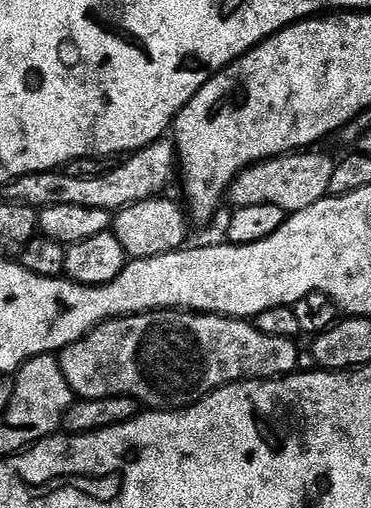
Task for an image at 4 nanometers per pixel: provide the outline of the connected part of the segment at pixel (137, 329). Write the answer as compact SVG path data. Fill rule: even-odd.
M150 310L147 314L130 314L119 318L112 318L110 322L95 327L87 336L83 336L77 342L60 351L59 357L63 376L67 376L67 384L71 384L74 395L78 399L90 398L91 400L103 400L104 398L135 398L142 407L154 410L179 410L192 406L194 402L201 401L206 394L217 390L221 386L230 386L233 382L246 380L260 380L262 378L284 378L286 374L292 374L297 370L298 343L291 338L279 336L263 336L259 328L255 328L252 321L244 318L227 318L224 314L199 314L191 310Z

